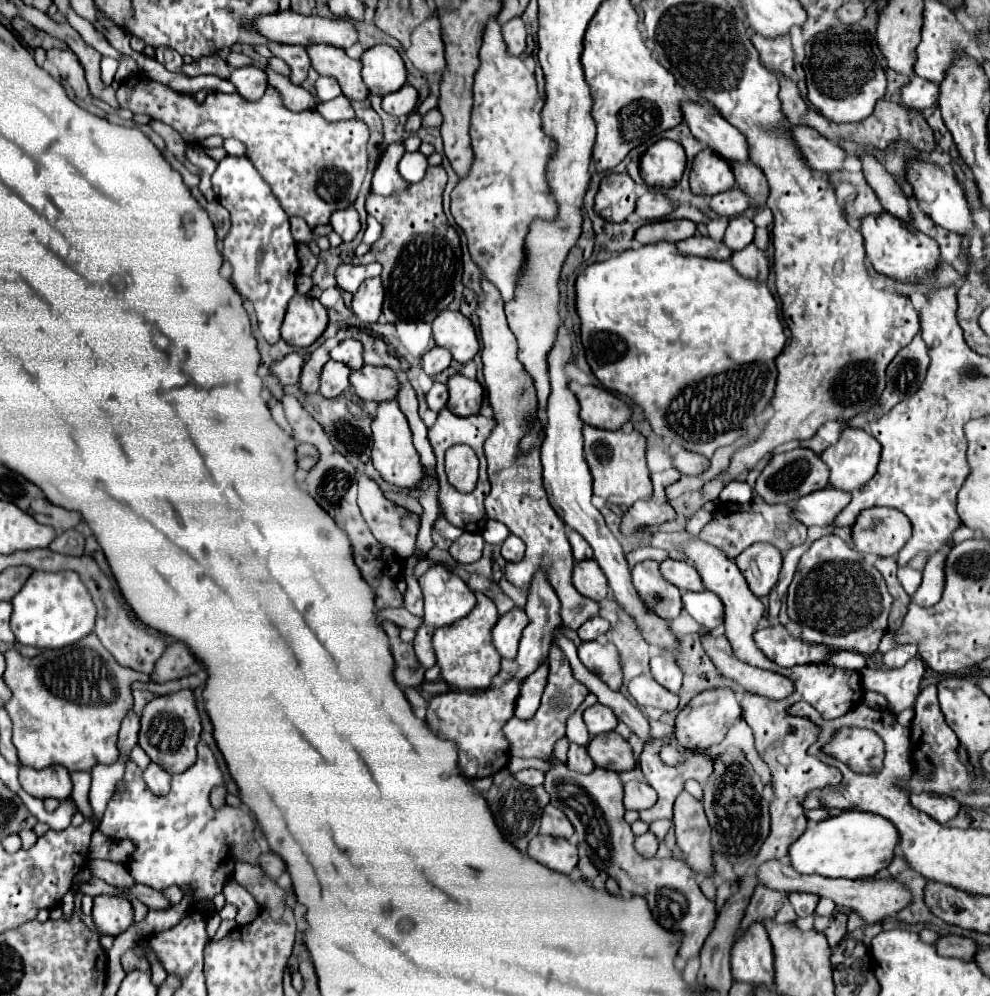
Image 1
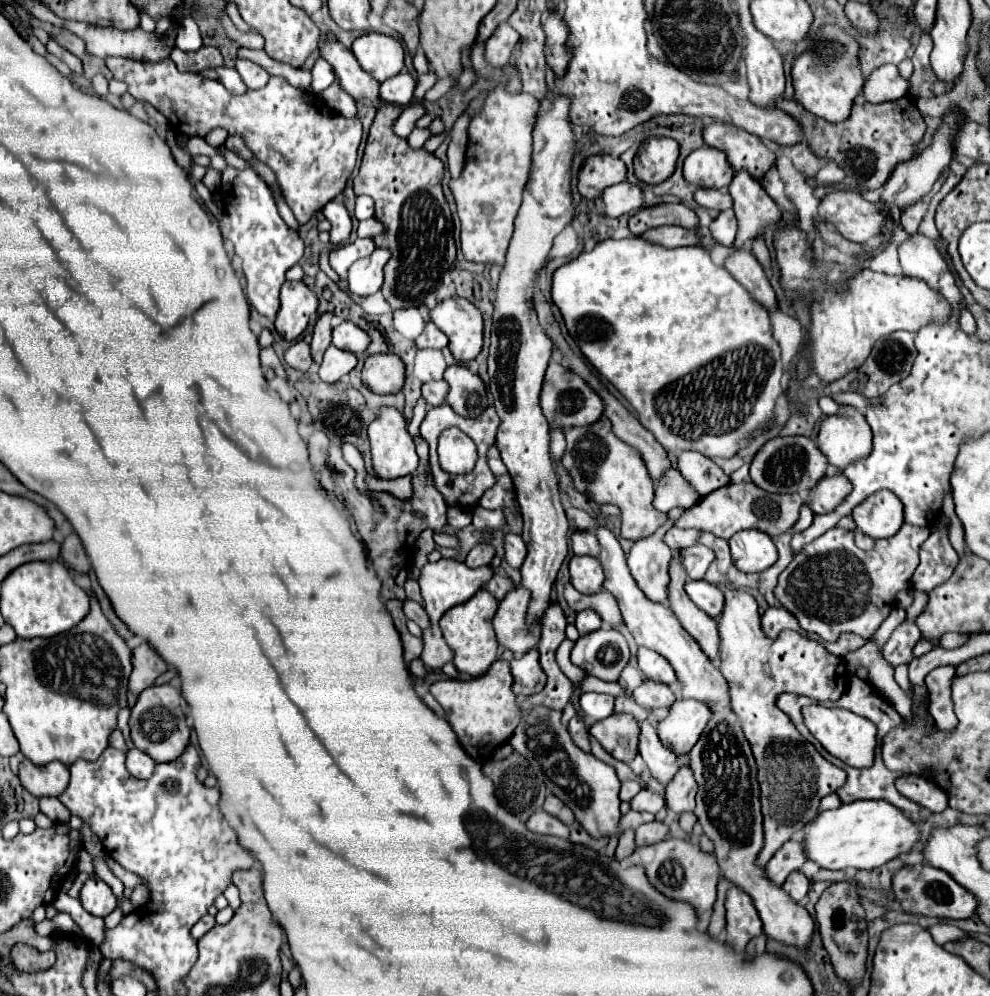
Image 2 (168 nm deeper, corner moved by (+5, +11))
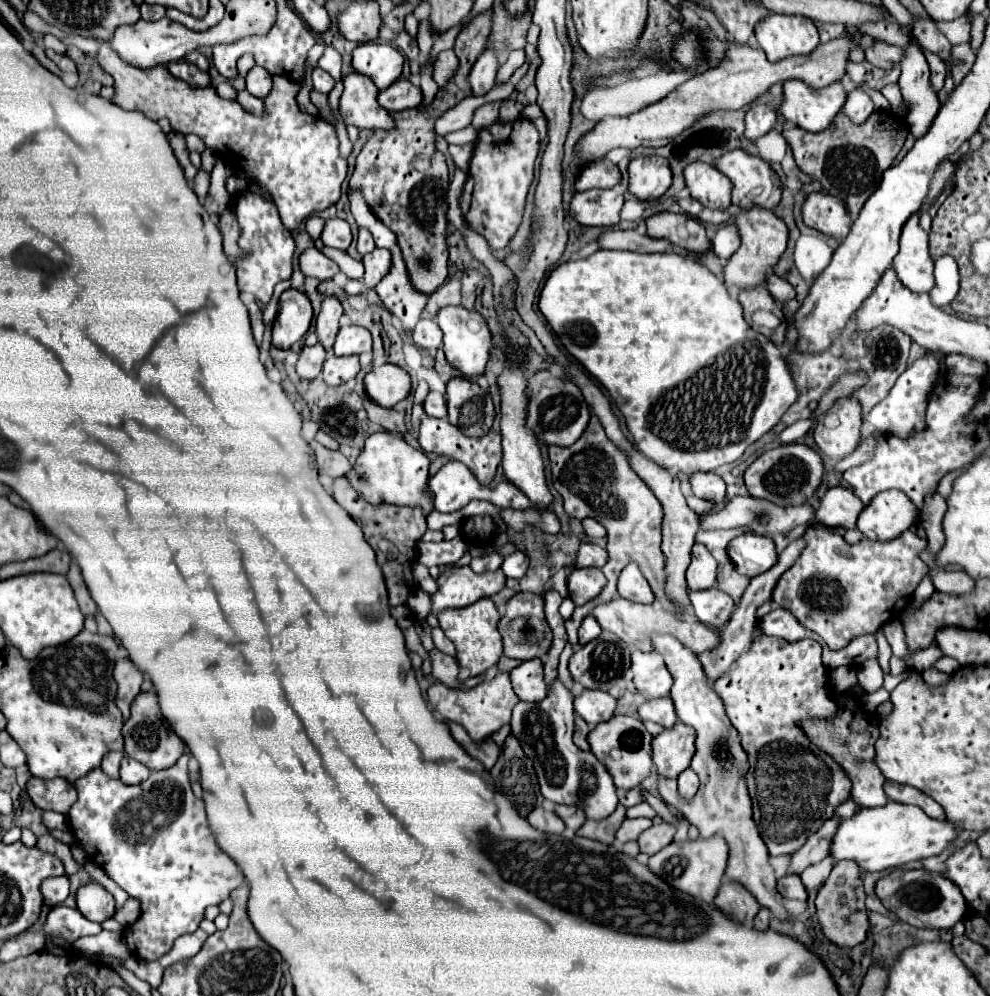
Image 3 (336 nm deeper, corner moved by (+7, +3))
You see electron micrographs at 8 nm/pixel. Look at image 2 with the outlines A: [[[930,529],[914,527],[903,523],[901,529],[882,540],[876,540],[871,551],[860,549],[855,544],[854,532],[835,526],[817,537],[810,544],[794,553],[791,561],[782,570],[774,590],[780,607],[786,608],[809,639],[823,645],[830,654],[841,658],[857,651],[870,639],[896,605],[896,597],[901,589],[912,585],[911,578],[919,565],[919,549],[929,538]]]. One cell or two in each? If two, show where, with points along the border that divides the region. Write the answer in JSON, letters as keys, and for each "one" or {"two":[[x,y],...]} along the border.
{"A":{"two":[[806,634],[812,632],[828,641],[835,640],[842,632],[848,631],[866,639]]}}

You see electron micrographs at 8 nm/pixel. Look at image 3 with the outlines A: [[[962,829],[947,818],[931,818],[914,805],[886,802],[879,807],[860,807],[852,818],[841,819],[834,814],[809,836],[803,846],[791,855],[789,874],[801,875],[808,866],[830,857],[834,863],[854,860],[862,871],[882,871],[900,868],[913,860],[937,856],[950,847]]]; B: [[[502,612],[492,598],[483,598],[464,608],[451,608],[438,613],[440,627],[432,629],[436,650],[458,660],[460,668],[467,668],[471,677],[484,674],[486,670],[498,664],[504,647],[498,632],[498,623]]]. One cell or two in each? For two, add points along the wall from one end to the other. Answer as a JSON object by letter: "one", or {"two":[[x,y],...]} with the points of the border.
{"A":{"two":[[842,819],[832,837],[830,856]]},"B":{"two":[[440,627],[442,632],[452,642],[456,657]]}}

